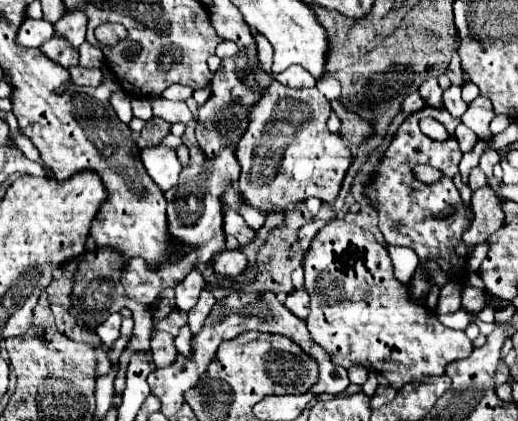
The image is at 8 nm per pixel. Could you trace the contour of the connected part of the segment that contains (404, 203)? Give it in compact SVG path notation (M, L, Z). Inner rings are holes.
M425 107L423 111L413 113L397 131L397 135L391 141L391 147L385 153L385 159L379 165L379 175L373 181L373 185L367 189L367 197L379 211L379 229L389 245L405 245L411 247L419 255L419 267L415 271L413 283L411 283L411 299L417 301L425 297L433 285L443 287L449 279L463 281L465 277L465 265L467 255L473 251L463 245L461 233L469 227L473 219L473 211L465 209L461 195L453 183L453 177L457 175L457 165L461 161L461 151L457 139L451 135L447 141L439 143L429 139L419 129L421 117L433 117L439 123L447 127L449 133L455 131L455 127L461 123L461 119L455 119L449 115L447 109L433 109ZM417 165L431 165L441 171L441 179L435 183L423 183L415 177ZM453 205L457 211L445 219L441 217L441 211Z

